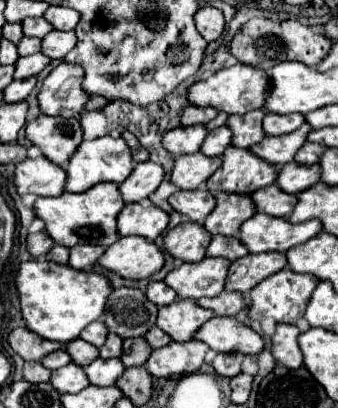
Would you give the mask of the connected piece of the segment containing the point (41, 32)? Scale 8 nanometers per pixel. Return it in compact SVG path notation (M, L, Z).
M33 17L33 19L25 19L23 21L23 33L29 35L29 37L43 39L51 31L53 31L51 23L47 23L47 19L43 19L43 17Z

